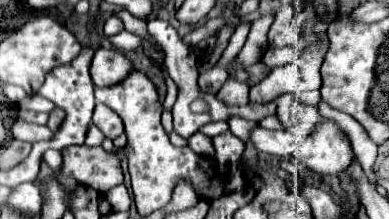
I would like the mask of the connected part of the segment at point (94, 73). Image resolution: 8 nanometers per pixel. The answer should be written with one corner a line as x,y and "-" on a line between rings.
97,49
91,63
91,79
95,87
111,87
127,77
131,61
117,49

